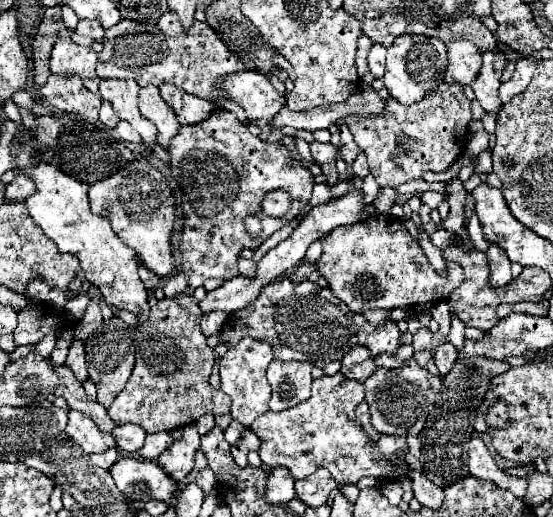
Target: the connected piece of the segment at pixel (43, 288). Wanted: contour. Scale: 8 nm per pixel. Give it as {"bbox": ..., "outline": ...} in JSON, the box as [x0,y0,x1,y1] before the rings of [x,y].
{"bbox":[27,279,51,301],"outline":[[[33,279],[29,285],[27,285],[27,295],[35,297],[35,299],[41,299],[45,301],[47,299],[47,293],[51,291],[51,287],[47,283],[43,283],[43,279]]]}

